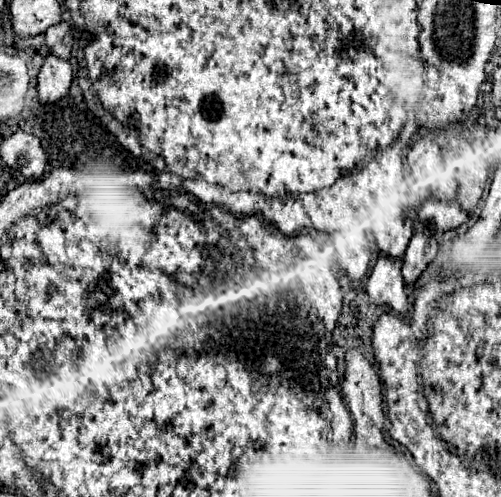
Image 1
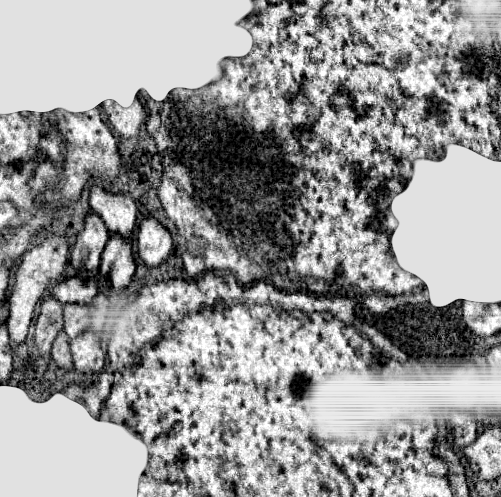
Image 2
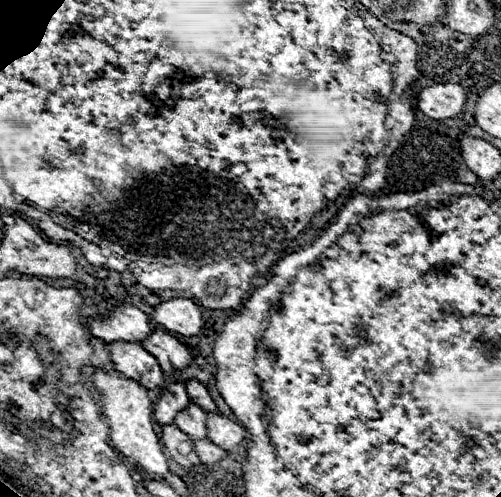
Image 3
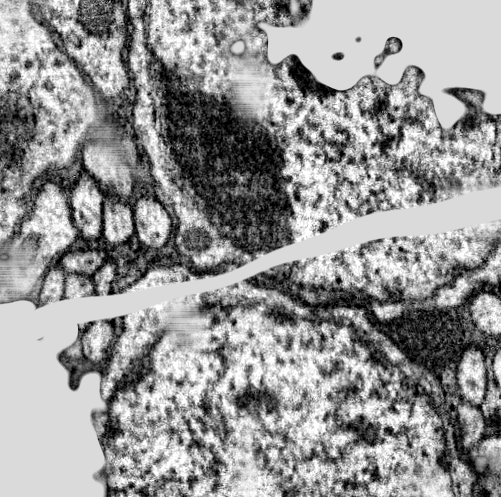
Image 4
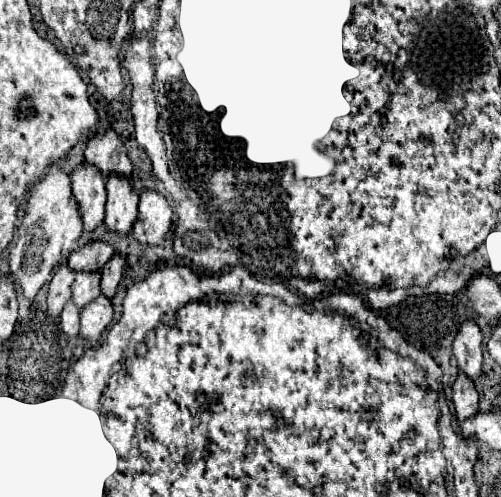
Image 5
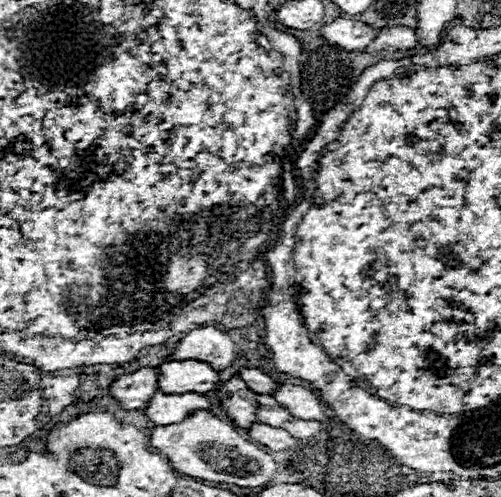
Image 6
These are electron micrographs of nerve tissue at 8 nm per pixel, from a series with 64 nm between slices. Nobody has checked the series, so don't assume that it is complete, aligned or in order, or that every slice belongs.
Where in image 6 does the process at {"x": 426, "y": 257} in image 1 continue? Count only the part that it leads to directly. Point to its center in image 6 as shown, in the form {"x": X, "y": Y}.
{"x": 163, "y": 408}

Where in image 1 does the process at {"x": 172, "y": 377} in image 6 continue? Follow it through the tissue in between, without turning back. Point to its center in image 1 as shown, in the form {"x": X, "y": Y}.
{"x": 392, "y": 232}

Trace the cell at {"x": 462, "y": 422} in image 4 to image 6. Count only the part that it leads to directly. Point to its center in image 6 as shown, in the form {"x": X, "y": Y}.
{"x": 398, "y": 37}

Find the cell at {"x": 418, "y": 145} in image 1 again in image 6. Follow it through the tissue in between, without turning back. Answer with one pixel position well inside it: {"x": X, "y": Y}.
{"x": 302, "y": 402}

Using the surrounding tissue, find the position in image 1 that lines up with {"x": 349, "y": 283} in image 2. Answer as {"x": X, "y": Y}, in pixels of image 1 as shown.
{"x": 151, "y": 206}

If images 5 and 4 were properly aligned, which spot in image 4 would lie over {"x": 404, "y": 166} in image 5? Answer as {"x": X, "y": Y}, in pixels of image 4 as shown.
{"x": 399, "y": 151}

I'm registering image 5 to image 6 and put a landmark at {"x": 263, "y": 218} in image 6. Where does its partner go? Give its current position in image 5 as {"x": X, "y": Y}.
{"x": 282, "y": 260}

